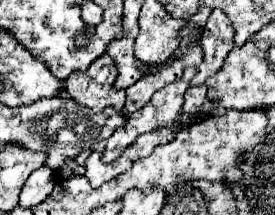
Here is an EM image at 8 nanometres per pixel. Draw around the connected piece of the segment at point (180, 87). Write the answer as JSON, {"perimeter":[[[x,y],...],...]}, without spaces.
{"perimeter":[[[196,67],[184,69],[184,75],[180,77],[180,81],[174,81],[174,83],[166,85],[164,89],[156,91],[156,93],[152,95],[152,99],[150,99],[148,105],[144,105],[140,111],[132,113],[130,119],[128,119],[128,123],[126,123],[124,127],[118,127],[118,129],[114,131],[114,135],[108,139],[108,145],[106,145],[104,155],[102,155],[102,161],[110,163],[110,161],[114,161],[116,157],[120,157],[122,151],[124,151],[130,143],[134,143],[134,139],[136,139],[138,135],[150,133],[150,131],[156,131],[156,129],[162,129],[162,127],[172,125],[172,123],[178,123],[178,119],[180,119],[178,113],[180,113],[180,109],[182,109],[182,105],[184,105],[184,91],[190,87],[190,81],[192,81],[194,75],[196,75]]]}

